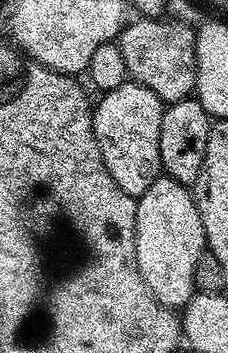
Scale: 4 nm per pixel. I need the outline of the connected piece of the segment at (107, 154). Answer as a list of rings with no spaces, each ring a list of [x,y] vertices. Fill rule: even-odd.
[[[127,80],[119,88],[106,90],[96,99],[92,107],[93,139],[99,144],[99,152],[111,180],[127,192],[127,196],[139,199],[157,178],[162,177],[160,160],[160,124],[166,110],[166,103],[161,101],[151,88]]]

